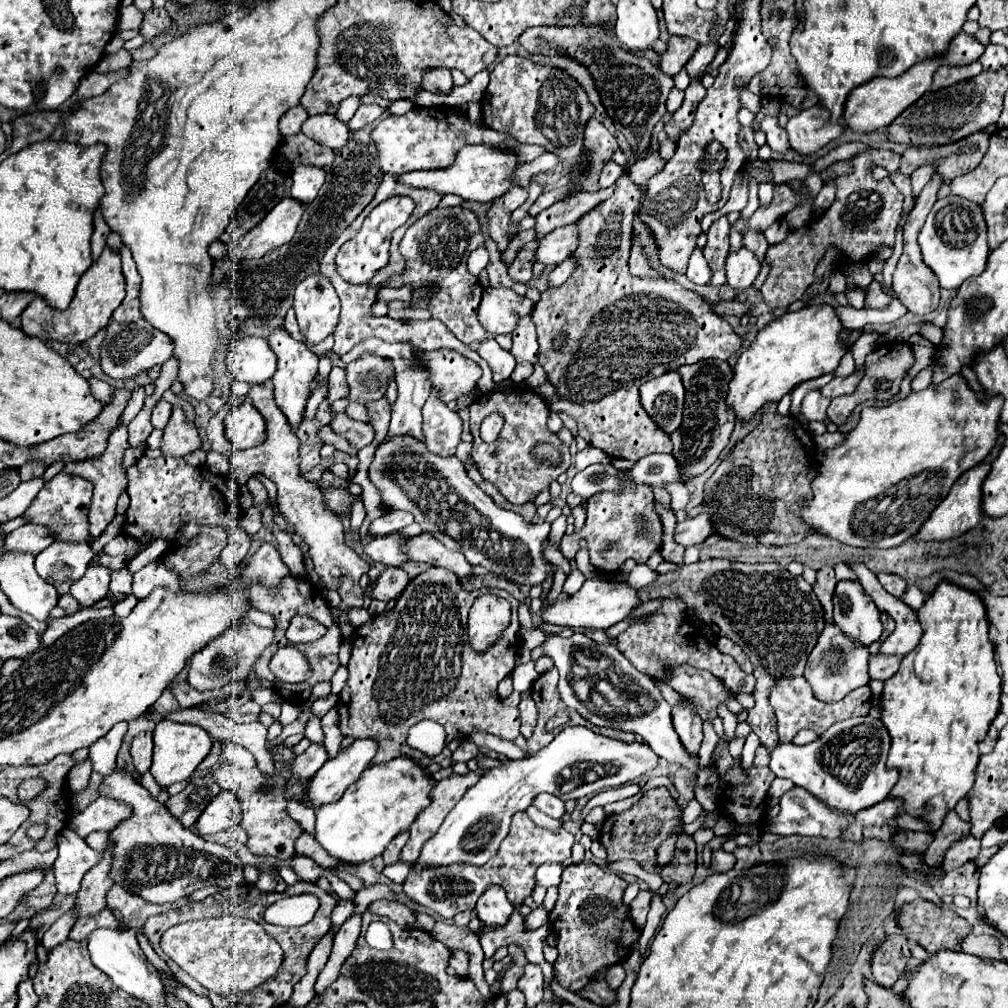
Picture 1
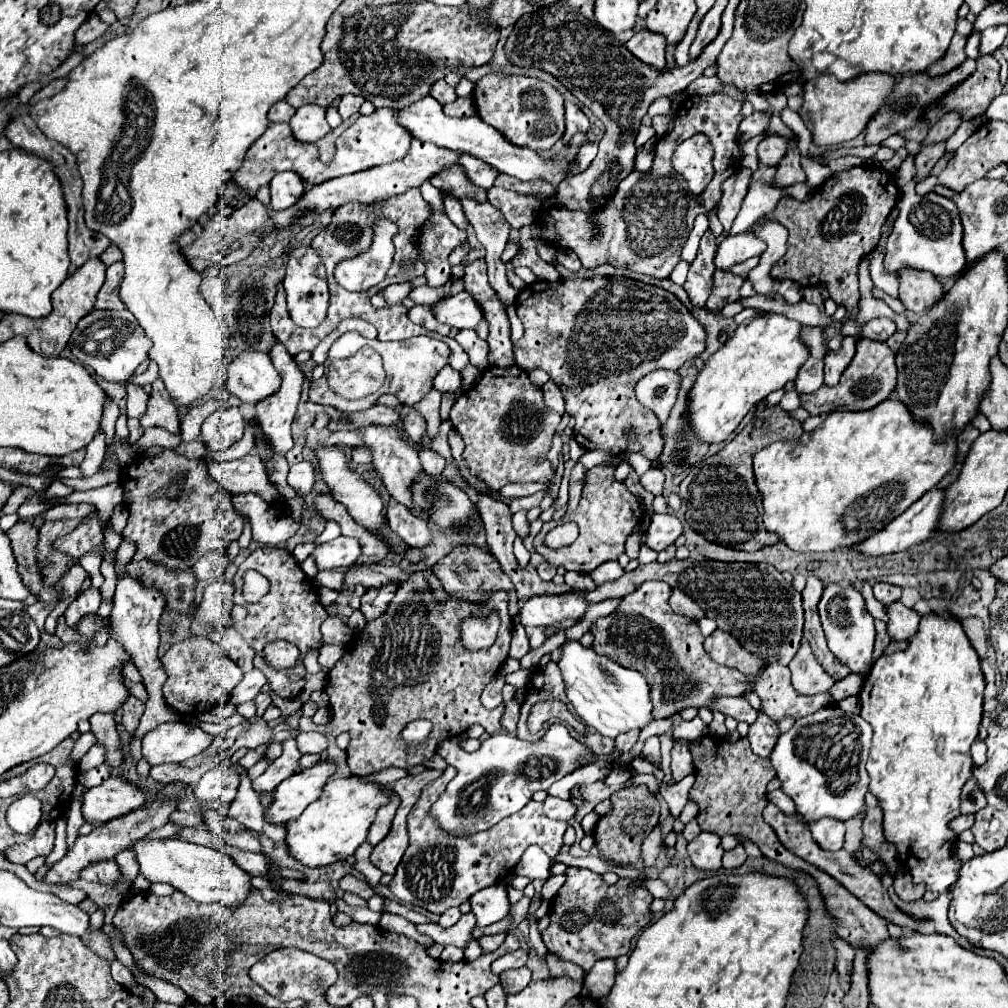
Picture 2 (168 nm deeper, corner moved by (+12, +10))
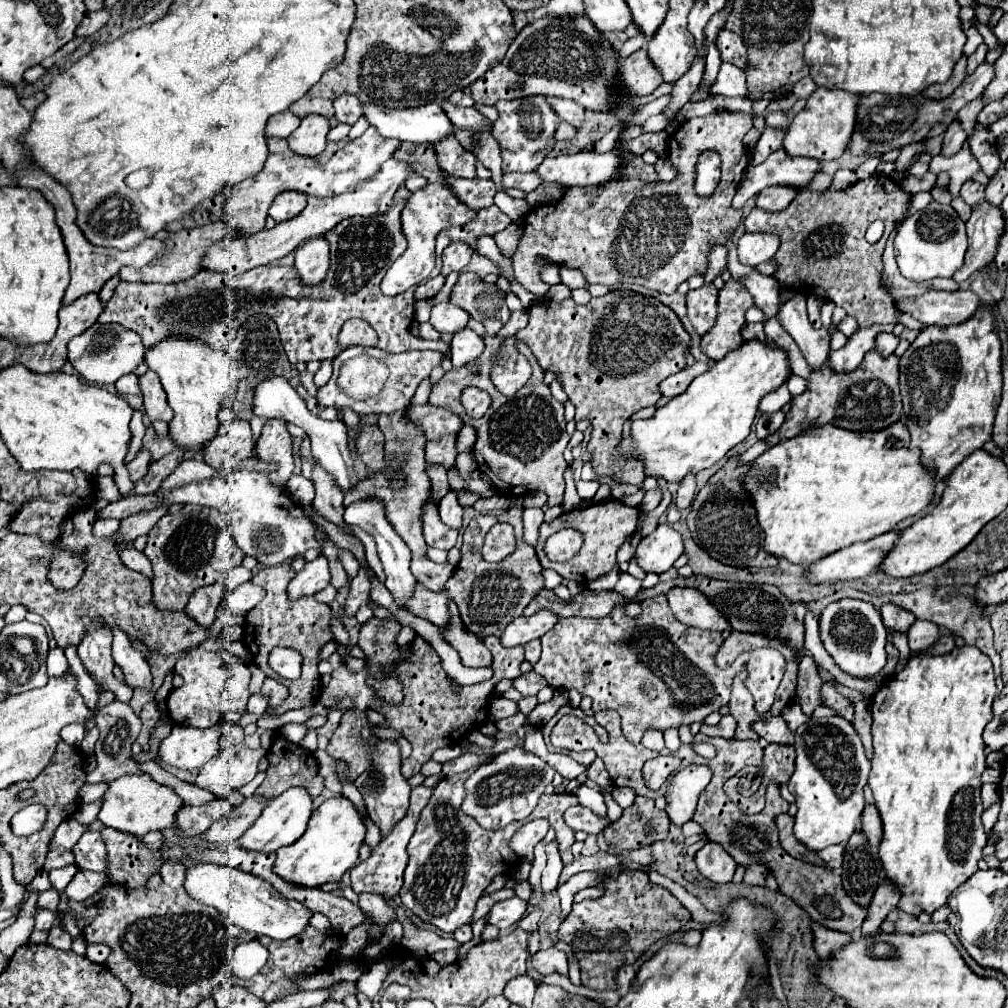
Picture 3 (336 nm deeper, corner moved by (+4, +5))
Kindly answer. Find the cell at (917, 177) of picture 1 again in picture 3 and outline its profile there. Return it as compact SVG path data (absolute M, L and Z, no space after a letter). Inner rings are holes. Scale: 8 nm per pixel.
M975 99L975 101L971 101L971 103L967 103L967 107L963 107L961 111L959 111L959 123L961 123L961 127L965 127L965 131L967 131L967 135L971 135L971 131L975 129L975 123L977 123L977 115L979 115L979 111L983 109L983 103L981 103L981 99Z

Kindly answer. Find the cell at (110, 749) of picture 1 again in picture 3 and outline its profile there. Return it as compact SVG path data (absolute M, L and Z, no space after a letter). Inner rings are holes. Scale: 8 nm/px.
M99 781L99 783L85 783L79 791L79 801L81 803L93 803L97 801L103 793L107 791L107 783Z

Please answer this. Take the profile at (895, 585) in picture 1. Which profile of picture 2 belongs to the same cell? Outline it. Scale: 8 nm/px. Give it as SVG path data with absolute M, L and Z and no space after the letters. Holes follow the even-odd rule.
M875 584L873 594L883 606L889 606L891 602L897 602L901 598L901 588L891 586L891 584Z

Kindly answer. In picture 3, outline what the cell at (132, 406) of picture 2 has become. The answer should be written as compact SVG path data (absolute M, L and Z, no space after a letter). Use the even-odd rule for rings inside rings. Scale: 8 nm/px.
M127 375L123 379L119 379L115 383L115 389L119 395L127 397L127 395L141 395L141 387L139 387L139 377L137 375Z

